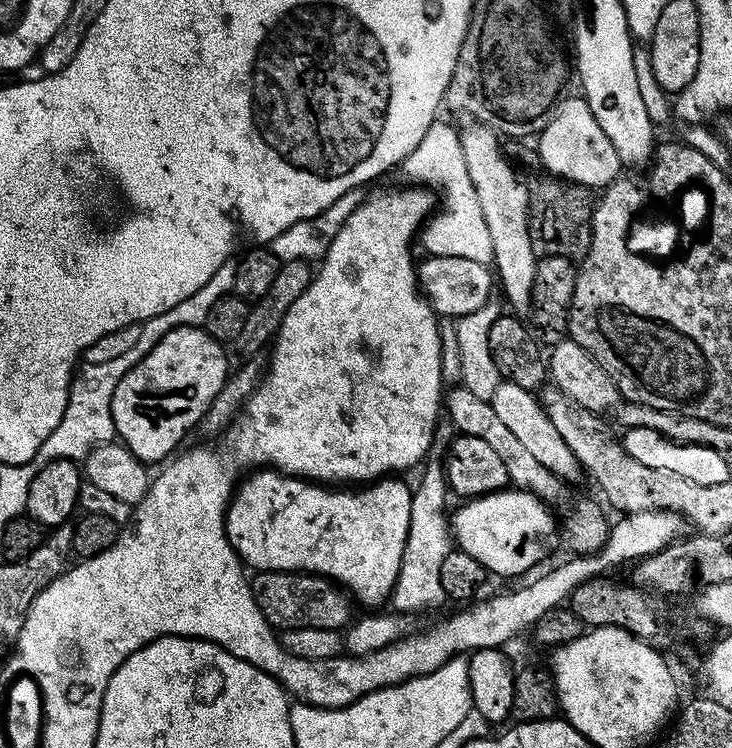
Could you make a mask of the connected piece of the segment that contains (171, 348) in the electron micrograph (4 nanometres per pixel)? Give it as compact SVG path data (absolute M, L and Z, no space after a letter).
M203 327L175 328L166 334L166 338L162 338L162 342L158 342L158 346L154 346L154 350L150 350L150 354L146 354L146 358L142 358L142 362L138 362L138 366L128 371L122 382L118 382L112 399L116 436L119 443L130 449L145 466L167 461L181 447L179 444L183 442L184 435L199 425L230 375L224 348L225 345Z

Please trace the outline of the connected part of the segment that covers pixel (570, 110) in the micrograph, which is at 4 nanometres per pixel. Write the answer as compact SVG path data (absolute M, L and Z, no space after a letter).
M583 95L567 96L555 105L554 111L548 117L548 124L539 133L539 163L544 163L545 173L559 176L571 184L584 184L593 190L603 190L621 175L622 165L618 150L614 150L614 142L606 138L606 130L598 126L598 118L594 118Z

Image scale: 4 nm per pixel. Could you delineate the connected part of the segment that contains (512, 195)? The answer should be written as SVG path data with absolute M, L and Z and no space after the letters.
M475 122L460 132L462 154L466 154L466 170L470 170L470 182L474 182L474 194L478 194L478 206L482 206L482 218L490 229L490 240L494 242L494 270L498 282L504 286L504 296L515 313L523 313L532 302L532 287L536 273L536 256L530 242L528 229L528 186L512 169L510 161L500 149L501 137Z

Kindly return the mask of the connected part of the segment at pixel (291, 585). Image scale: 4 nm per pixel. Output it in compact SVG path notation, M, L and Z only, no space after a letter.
M260 570L251 577L250 583L254 598L258 602L258 610L262 610L262 614L277 630L286 628L334 628L340 630L353 619L354 604L349 593L326 576L313 576L303 572Z

